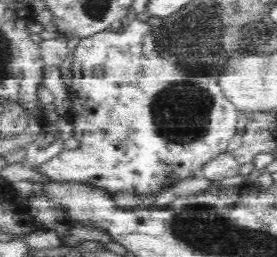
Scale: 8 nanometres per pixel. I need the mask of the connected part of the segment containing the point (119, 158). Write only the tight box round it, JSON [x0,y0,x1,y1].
[32,19,239,200]

